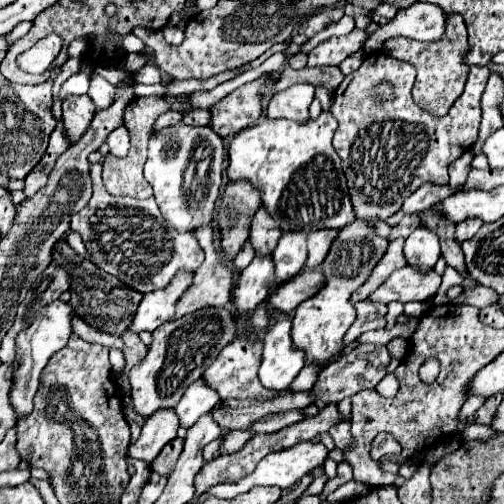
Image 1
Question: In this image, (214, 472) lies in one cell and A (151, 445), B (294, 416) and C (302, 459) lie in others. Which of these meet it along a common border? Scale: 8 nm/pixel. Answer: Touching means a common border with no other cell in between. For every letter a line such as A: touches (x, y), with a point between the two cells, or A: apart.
A: apart
B: touches (281, 428)
C: touches (256, 465)

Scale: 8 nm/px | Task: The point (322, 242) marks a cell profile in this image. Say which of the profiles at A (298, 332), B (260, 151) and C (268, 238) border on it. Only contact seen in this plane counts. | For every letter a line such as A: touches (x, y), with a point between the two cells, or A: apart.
A: touches (328, 249)
B: touches (322, 228)
C: apart

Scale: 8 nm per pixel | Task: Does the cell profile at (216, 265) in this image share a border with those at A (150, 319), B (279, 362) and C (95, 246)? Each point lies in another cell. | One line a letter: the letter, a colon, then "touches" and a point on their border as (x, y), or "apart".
A: touches (182, 295)
B: apart
C: touches (202, 248)

